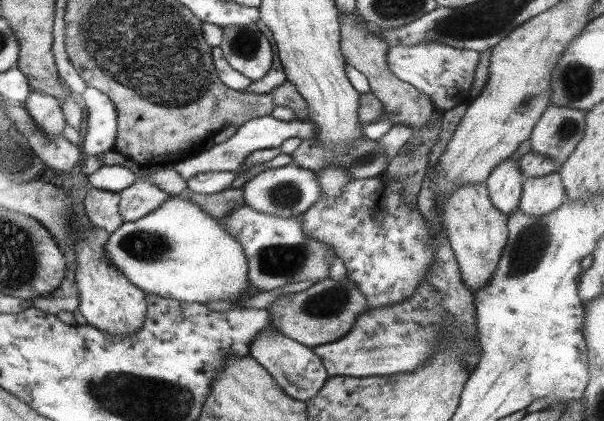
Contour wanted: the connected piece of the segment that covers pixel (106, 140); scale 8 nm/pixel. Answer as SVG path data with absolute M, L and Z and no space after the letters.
M90 86L80 96L86 110L86 133L82 138L80 152L88 156L98 156L101 152L113 150L117 128L116 111L112 102Z

